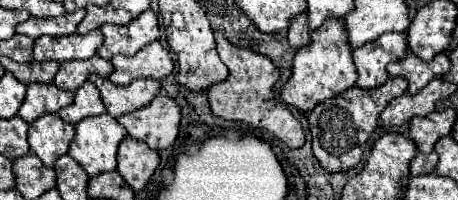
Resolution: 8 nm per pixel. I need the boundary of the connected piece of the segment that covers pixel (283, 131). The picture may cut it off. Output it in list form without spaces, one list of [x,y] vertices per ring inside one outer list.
[[[214,33],[214,35],[216,35],[218,55],[222,57],[222,63],[228,67],[230,75],[226,81],[216,83],[208,89],[208,101],[210,101],[212,113],[222,119],[244,121],[254,127],[264,127],[272,131],[278,139],[282,139],[288,147],[302,147],[304,131],[300,121],[290,113],[286,105],[278,103],[274,95],[274,83],[280,77],[276,65],[272,65],[272,61],[268,61],[268,57],[260,53],[252,53],[250,49],[236,49],[236,45],[232,45],[230,41],[224,41],[220,33]]]

